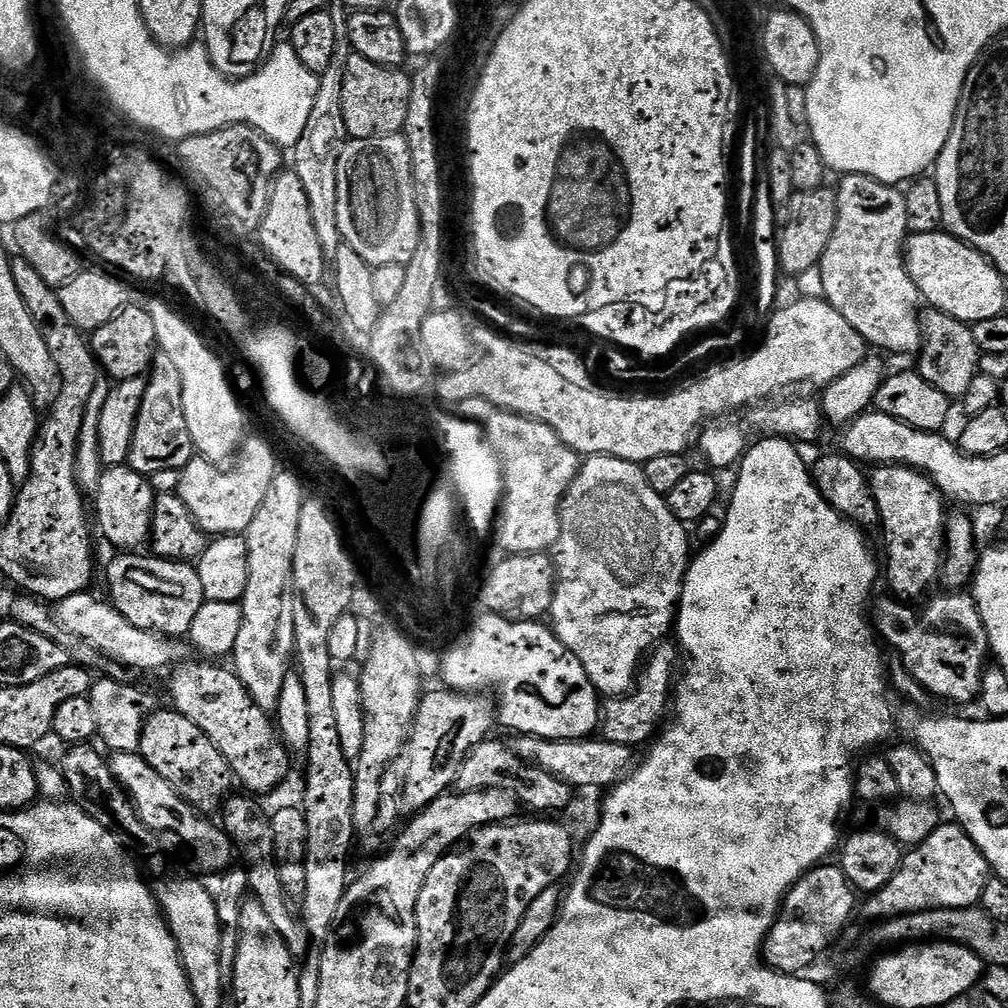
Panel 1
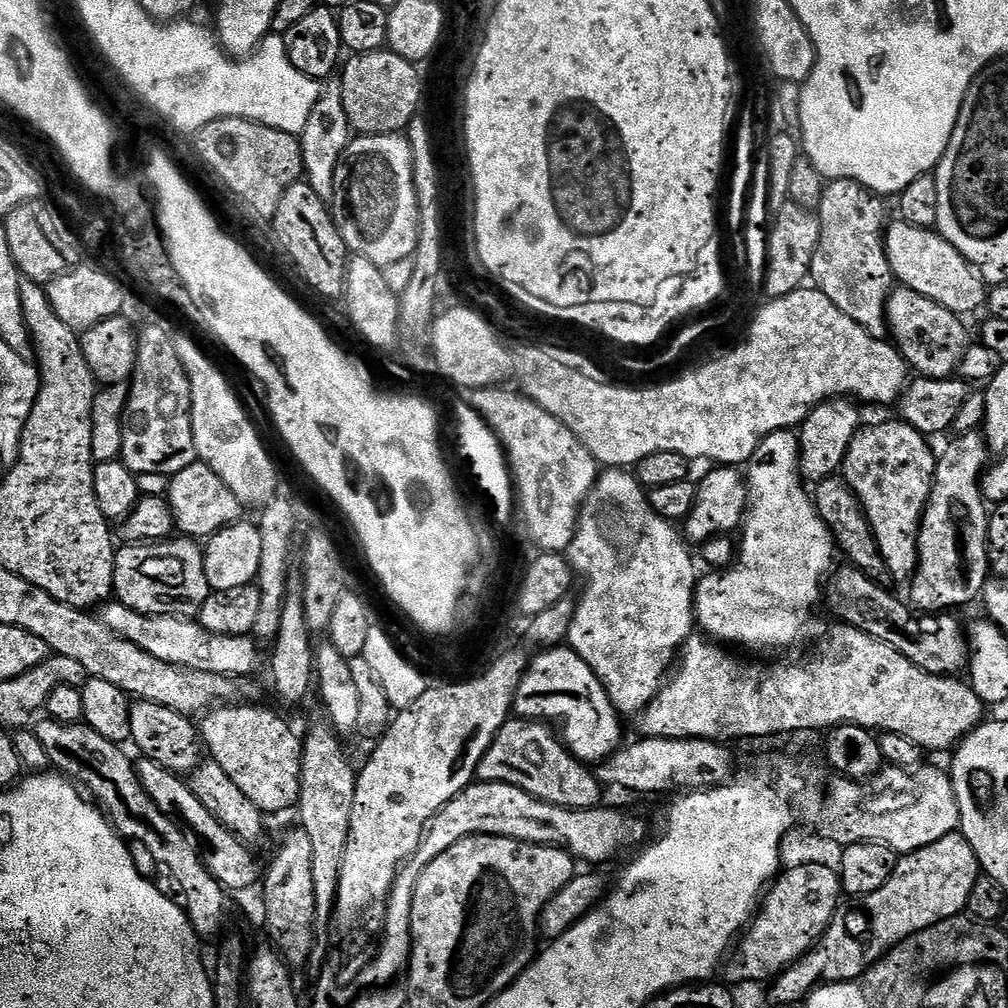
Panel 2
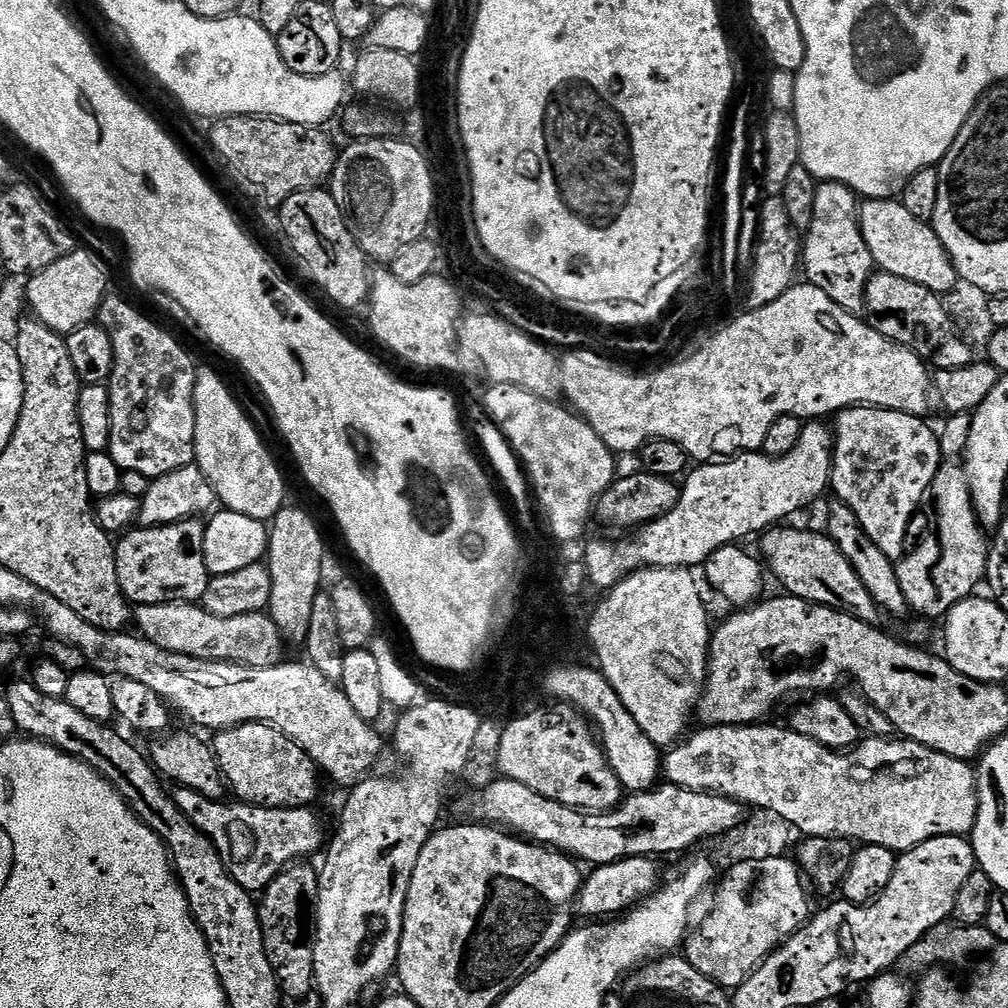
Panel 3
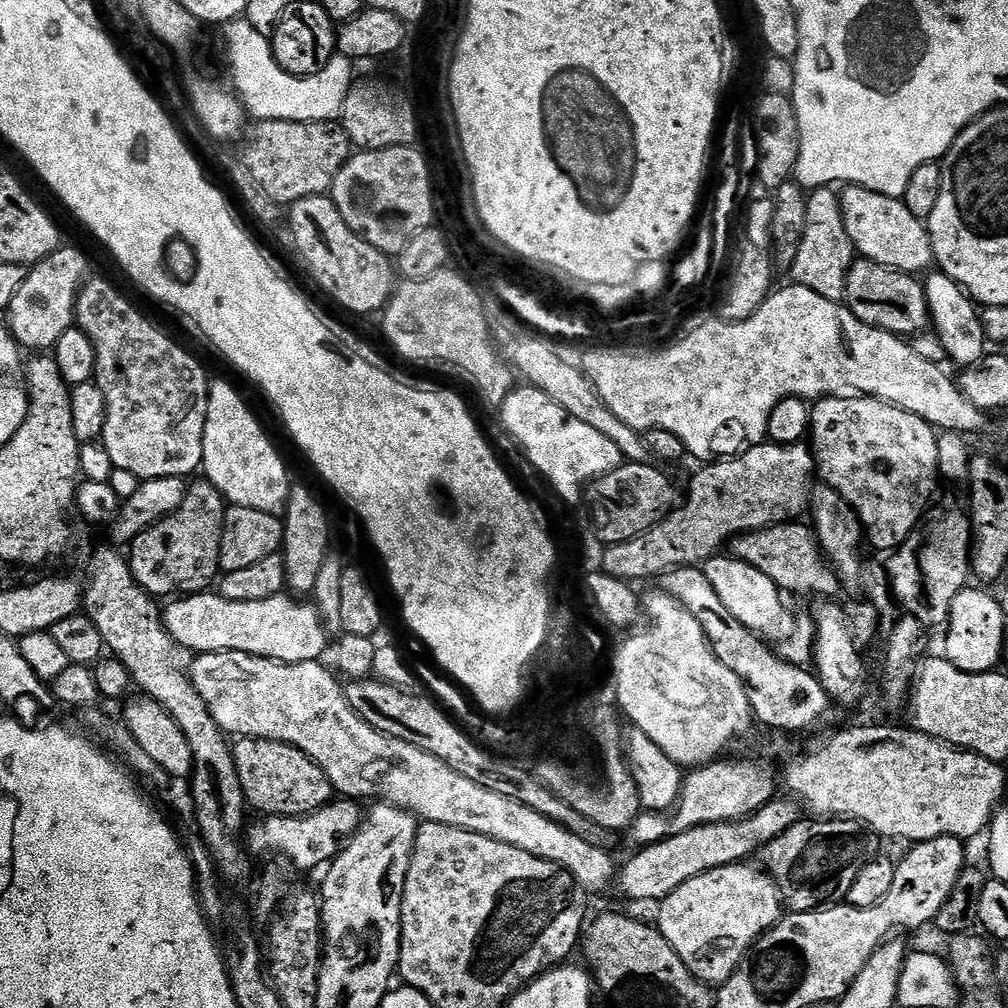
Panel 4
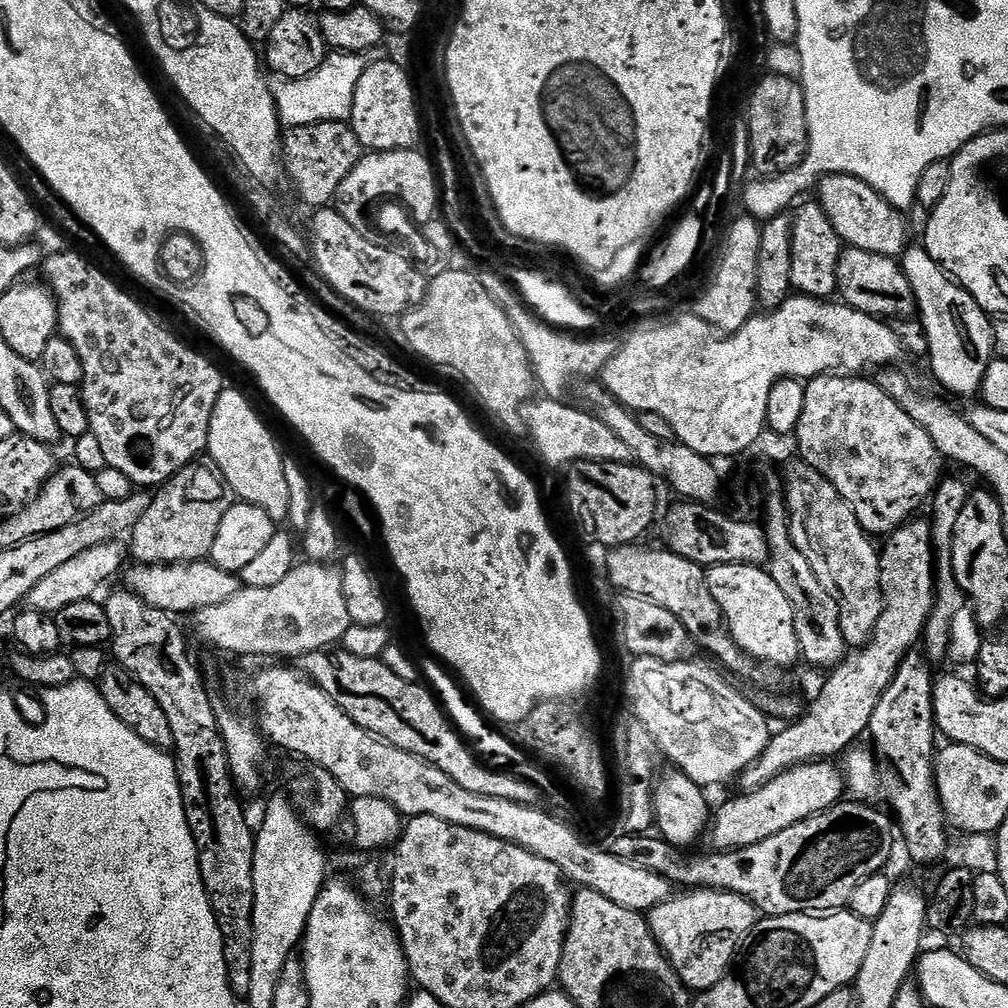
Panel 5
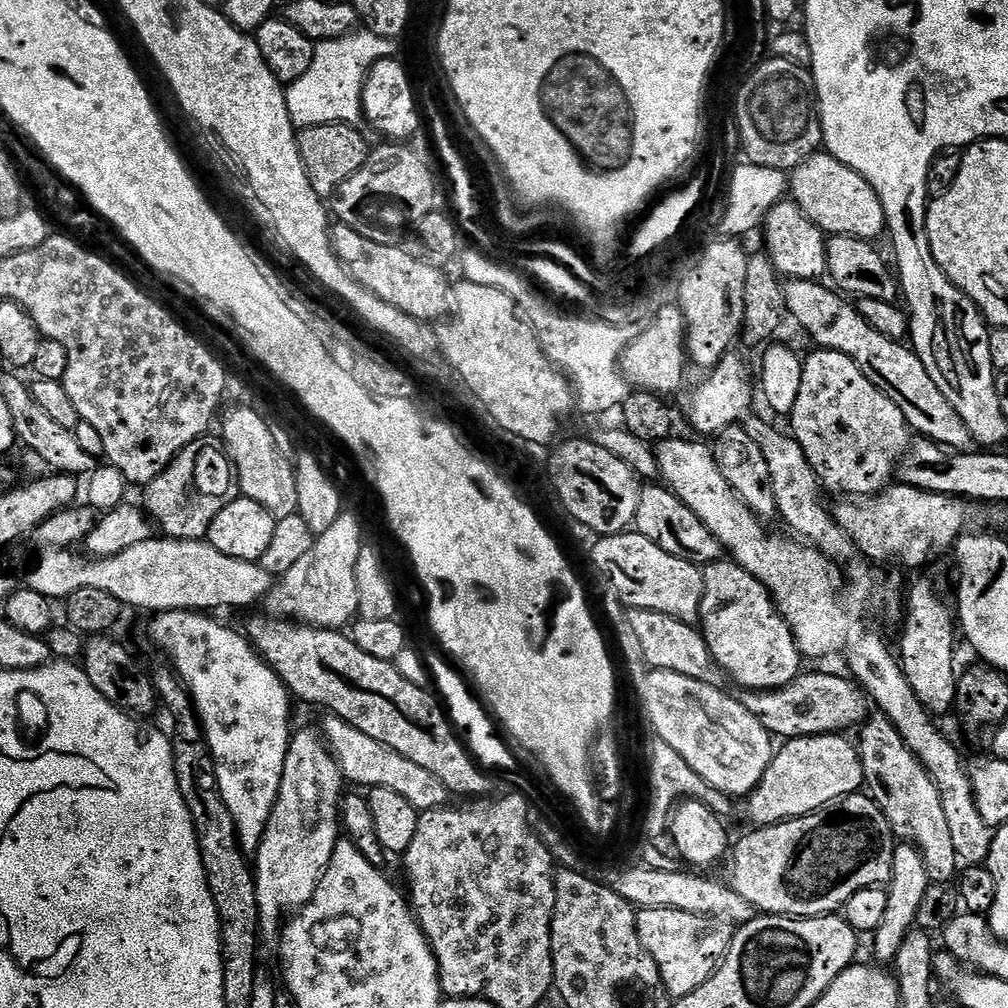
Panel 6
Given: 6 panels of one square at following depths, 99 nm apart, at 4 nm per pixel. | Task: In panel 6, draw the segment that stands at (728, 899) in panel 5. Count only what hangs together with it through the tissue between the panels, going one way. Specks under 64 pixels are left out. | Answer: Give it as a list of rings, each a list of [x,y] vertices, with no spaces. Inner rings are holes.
[[[642,908],[636,913],[636,925],[642,946],[660,967],[662,982],[673,998],[698,990],[706,978],[716,973],[716,967],[723,962],[734,935],[733,925],[713,916],[690,914],[686,910]]]

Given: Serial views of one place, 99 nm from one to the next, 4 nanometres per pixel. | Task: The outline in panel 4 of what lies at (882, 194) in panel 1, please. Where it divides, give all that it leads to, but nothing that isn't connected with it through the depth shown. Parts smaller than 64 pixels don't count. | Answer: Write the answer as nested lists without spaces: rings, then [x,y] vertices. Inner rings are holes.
[[[835,187],[814,188],[807,193],[806,234],[802,234],[802,246],[798,246],[798,258],[794,258],[790,276],[793,281],[827,300],[844,300],[846,278],[858,253],[846,234],[846,222],[842,222],[842,206]]]

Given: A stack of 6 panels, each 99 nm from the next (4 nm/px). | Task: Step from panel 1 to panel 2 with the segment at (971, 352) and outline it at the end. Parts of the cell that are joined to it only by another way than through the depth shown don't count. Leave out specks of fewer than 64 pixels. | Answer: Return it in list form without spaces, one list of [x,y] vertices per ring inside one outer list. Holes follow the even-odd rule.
[[[903,286],[893,287],[886,302],[886,318],[891,343],[896,345],[917,377],[947,380],[957,375],[957,368],[966,354],[970,339],[957,313],[938,306],[930,298]]]

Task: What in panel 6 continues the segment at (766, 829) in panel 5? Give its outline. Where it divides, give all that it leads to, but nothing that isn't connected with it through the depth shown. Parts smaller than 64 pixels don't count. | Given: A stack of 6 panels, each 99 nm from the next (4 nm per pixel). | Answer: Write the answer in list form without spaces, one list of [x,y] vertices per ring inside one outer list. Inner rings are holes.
[[[831,734],[798,737],[789,739],[784,749],[777,751],[772,757],[770,766],[759,786],[747,797],[748,816],[756,826],[765,824],[781,824],[783,820],[794,820],[800,816],[810,815],[844,796],[859,793],[864,788],[864,767],[855,743],[847,740],[847,735]]]

